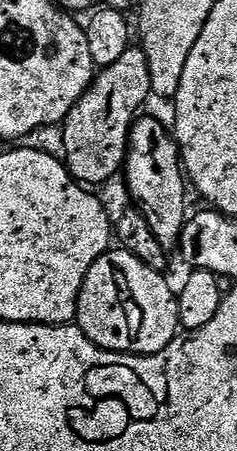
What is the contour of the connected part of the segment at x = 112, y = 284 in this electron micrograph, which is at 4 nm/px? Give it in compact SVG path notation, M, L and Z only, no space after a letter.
M122 248L108 249L89 268L79 293L77 325L103 350L118 354L159 354L181 330L179 299L160 271Z

